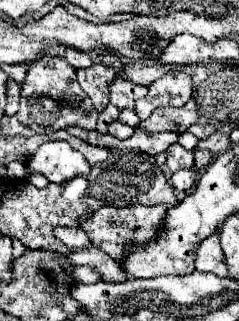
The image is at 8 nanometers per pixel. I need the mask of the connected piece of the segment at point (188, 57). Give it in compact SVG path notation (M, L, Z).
M179 34L161 52L157 62L159 64L193 64L193 62L203 62L203 58L207 62L207 50L203 50L203 40L189 34Z

